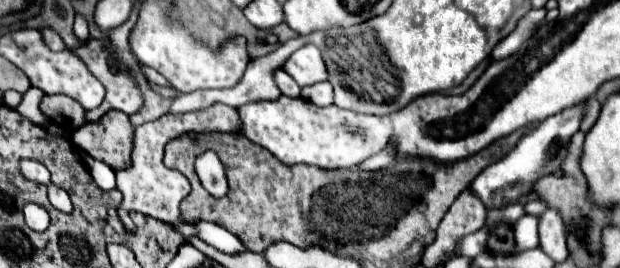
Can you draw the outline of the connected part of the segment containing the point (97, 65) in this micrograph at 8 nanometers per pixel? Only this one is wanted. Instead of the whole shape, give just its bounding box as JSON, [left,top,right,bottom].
[86,40,142,122]

